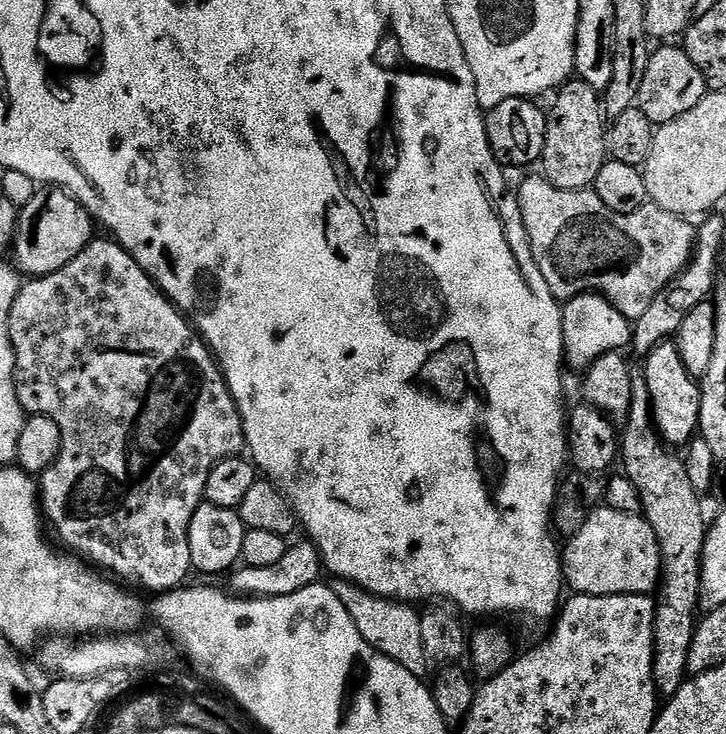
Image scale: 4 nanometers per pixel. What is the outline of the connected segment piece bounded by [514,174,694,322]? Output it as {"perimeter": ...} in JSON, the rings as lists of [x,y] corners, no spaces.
{"perimeter":[[[536,174],[529,180],[524,180],[520,184],[520,189],[514,192],[516,205],[520,207],[522,214],[522,222],[524,229],[528,235],[528,245],[532,251],[532,260],[536,263],[536,272],[540,274],[542,280],[549,287],[549,292],[557,300],[557,302],[567,302],[573,300],[576,296],[581,296],[583,292],[595,292],[605,296],[609,303],[614,305],[616,309],[627,320],[635,321],[642,318],[642,314],[646,314],[646,306],[650,306],[650,302],[655,296],[661,292],[663,288],[670,283],[671,280],[680,273],[682,269],[688,265],[688,261],[692,259],[692,249],[694,247],[694,224],[691,219],[683,216],[675,216],[672,212],[664,212],[655,206],[645,206],[634,210],[634,214],[623,216],[622,214],[614,214],[609,208],[604,208],[602,202],[598,198],[595,190],[585,190],[583,192],[557,192],[553,184],[549,184],[543,175]]]}

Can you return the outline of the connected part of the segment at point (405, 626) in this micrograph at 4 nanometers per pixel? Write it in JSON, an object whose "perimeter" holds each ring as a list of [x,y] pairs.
{"perimeter":[[[335,581],[332,589],[368,645],[391,660],[397,661],[403,669],[415,676],[422,678],[427,675],[428,669],[424,662],[421,645],[421,615],[412,609],[415,607],[404,602],[371,595],[348,581]]]}

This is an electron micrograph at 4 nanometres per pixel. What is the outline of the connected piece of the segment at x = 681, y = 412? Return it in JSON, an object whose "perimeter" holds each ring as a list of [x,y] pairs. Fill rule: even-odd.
{"perimeter":[[[675,343],[660,344],[649,356],[643,357],[642,364],[642,377],[652,404],[652,421],[659,437],[665,445],[683,449],[692,443],[700,426],[700,385],[682,366]]]}

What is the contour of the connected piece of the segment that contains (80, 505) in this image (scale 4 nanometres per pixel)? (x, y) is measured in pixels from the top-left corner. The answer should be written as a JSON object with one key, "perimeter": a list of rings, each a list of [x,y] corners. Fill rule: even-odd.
{"perimeter":[[[111,238],[103,239],[92,239],[82,254],[62,266],[62,270],[49,276],[29,279],[14,298],[14,306],[10,306],[8,333],[16,359],[16,397],[28,416],[48,416],[57,424],[58,430],[62,430],[60,453],[44,471],[38,484],[38,495],[43,519],[52,523],[57,538],[68,547],[65,549],[93,569],[111,574],[125,585],[137,584],[140,588],[149,588],[152,594],[163,594],[179,589],[187,581],[184,579],[188,572],[193,571],[190,558],[190,518],[194,518],[194,510],[205,503],[204,491],[210,470],[214,470],[214,466],[227,456],[239,456],[245,451],[244,427],[240,421],[240,411],[236,408],[236,400],[230,394],[228,383],[224,381],[224,373],[208,345],[198,335],[197,329],[193,325],[191,328],[180,317],[183,316],[181,309],[161,292],[122,245]]]}

